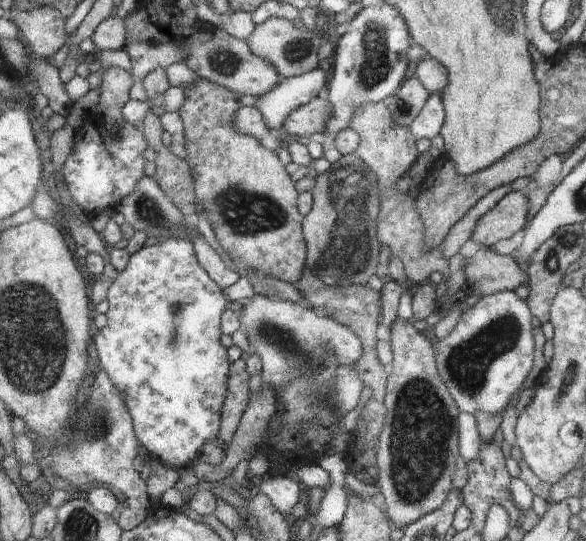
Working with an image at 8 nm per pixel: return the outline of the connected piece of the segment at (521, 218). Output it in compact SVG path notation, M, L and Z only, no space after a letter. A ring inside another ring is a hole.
M525 191L509 192L493 209L484 213L476 221L476 227L473 228L470 239L489 248L493 247L501 239L512 239L514 236L522 234L526 227L527 201Z

